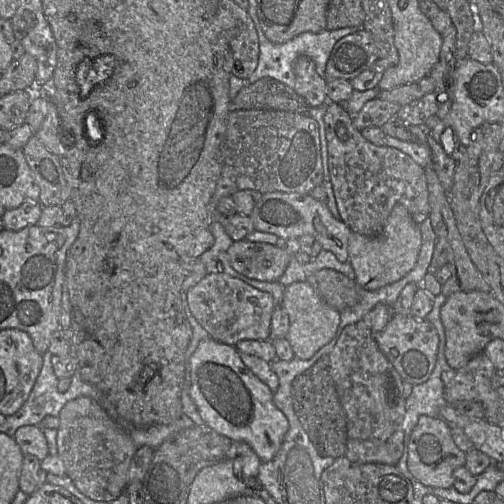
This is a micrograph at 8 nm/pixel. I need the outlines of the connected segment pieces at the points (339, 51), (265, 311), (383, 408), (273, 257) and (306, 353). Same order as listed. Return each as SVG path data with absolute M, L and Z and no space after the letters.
M363 28L349 34L334 45L324 73L327 81L351 81L379 59L379 50L371 34Z
M209 273L187 291L192 315L211 339L236 346L241 340L269 340L271 318L277 305L271 294L225 273Z
M382 303L376 304L362 319L343 328L328 355L331 364L330 373L347 418L348 436L345 457L355 463L396 466L404 452L403 421L406 413L406 401L414 385L403 381L376 342L376 335L385 328L393 314L392 307Z
M240 240L233 241L228 257L238 273L259 281L278 282L293 255L276 245Z
M307 281L285 286L282 307L289 318L286 339L295 356L301 360L310 359L321 347L329 343L338 331L340 312L329 306Z

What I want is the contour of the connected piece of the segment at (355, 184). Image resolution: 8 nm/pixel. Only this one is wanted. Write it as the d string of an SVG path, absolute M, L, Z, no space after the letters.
M327 102L324 116L325 133L328 146L329 181L333 187L340 219L352 232L366 236L379 234L386 223L393 207L400 203L410 213L417 224L421 224L430 213L425 170L408 154L388 146L376 146L367 141L353 124L353 116L342 104Z

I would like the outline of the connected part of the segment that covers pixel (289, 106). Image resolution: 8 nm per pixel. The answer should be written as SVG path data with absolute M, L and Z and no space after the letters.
M271 77L247 84L230 102L231 111L262 109L307 114L310 108L293 88Z

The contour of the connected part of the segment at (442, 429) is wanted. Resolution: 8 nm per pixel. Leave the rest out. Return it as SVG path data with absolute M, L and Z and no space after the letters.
M420 416L407 444L407 466L413 477L429 488L450 488L454 472L465 463L466 452L456 446L450 426L439 417Z

